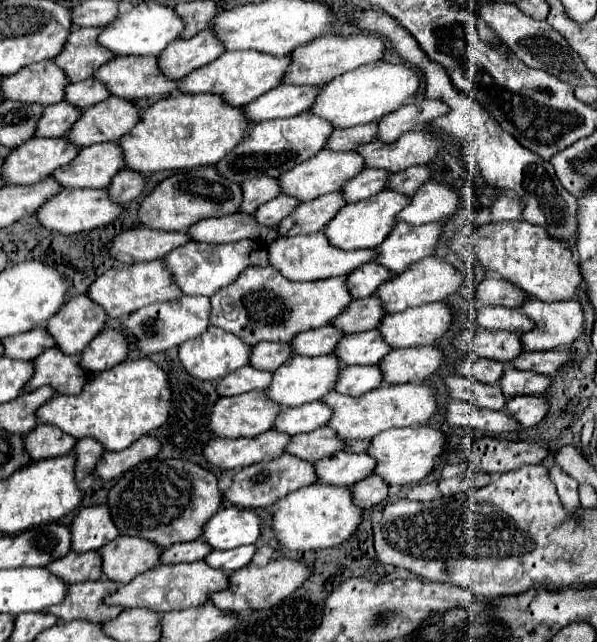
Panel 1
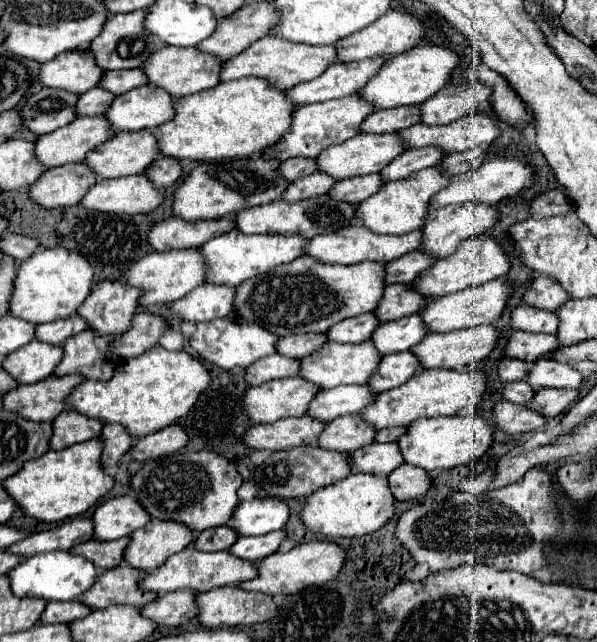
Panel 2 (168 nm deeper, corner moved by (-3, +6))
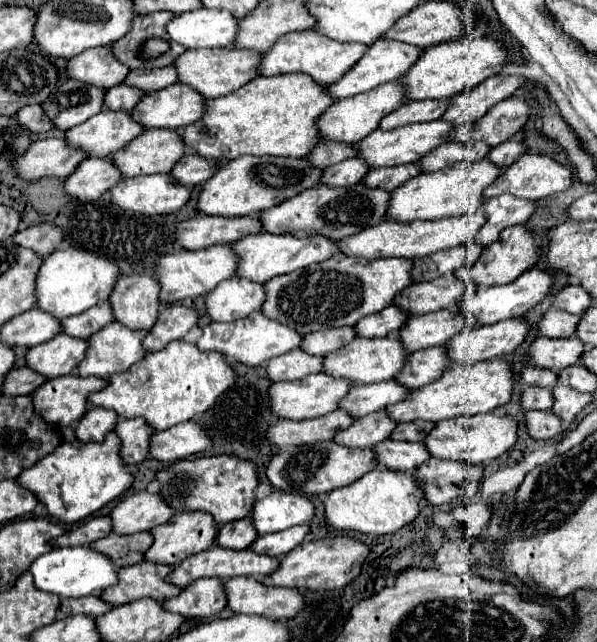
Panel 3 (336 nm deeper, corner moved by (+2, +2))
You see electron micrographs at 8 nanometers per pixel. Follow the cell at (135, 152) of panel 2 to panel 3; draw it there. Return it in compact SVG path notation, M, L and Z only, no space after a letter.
M146 129L134 141L112 153L122 177L170 173L174 163L184 155L184 143L178 131Z

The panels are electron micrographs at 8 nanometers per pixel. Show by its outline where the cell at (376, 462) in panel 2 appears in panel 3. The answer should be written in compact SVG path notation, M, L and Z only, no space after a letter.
M386 439L372 447L378 467L388 467L394 471L412 473L420 463L428 461L430 455L422 443L406 443Z

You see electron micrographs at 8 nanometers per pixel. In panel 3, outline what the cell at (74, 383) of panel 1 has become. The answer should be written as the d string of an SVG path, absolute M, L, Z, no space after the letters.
M116 321L106 325L106 329L100 329L98 333L94 333L88 339L86 357L78 363L76 373L80 377L94 375L94 377L100 377L100 379L106 379L106 377L116 375L116 373L124 373L132 363L136 363L144 357L144 349L142 349L142 337L144 335L146 333L132 331L132 329L128 329L128 327L124 327L122 323L116 323Z

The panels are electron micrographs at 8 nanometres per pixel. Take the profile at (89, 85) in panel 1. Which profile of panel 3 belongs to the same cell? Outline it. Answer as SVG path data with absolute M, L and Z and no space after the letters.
M162 67L162 69L132 69L124 83L128 87L136 87L142 93L150 93L162 87L168 87L172 83L176 83L176 71L174 67Z

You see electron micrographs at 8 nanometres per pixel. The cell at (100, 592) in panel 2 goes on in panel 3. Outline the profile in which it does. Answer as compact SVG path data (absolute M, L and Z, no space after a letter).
M146 561L130 565L130 567L120 567L118 583L112 585L110 589L104 589L100 599L112 607L126 605L126 603L142 599L142 597L158 599L162 603L180 593L180 587L164 581L164 577L170 571L172 571L172 567L168 567L168 565L146 563Z

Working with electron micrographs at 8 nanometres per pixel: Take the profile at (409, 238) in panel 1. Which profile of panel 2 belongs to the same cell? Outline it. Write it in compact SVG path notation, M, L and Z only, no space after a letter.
M463 203L463 205L439 207L427 215L427 223L423 227L423 231L427 233L427 241L423 241L421 251L423 253L435 253L435 257L441 257L441 259L449 257L457 251L461 241L465 241L467 237L483 235L485 231L495 227L497 221L499 221L497 207L485 205L485 203Z

